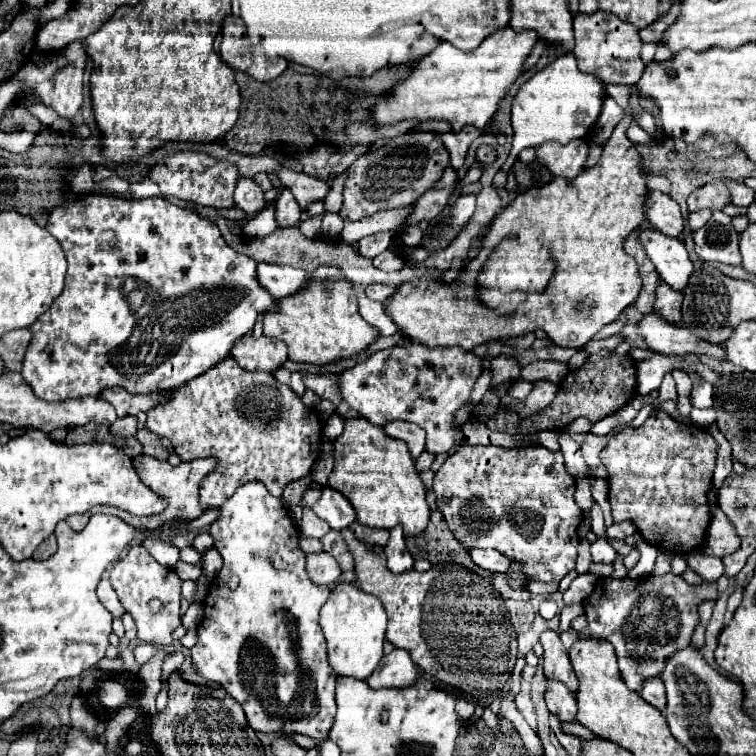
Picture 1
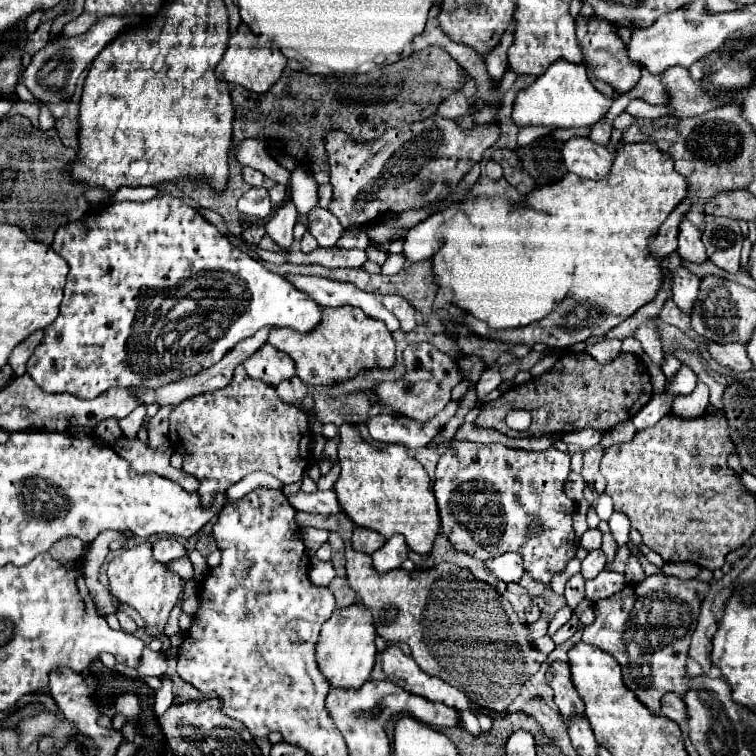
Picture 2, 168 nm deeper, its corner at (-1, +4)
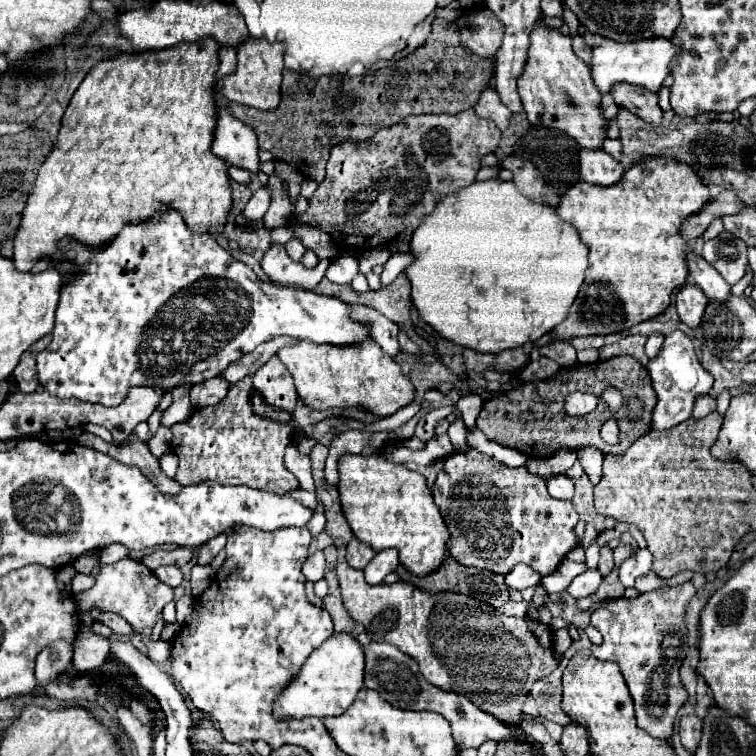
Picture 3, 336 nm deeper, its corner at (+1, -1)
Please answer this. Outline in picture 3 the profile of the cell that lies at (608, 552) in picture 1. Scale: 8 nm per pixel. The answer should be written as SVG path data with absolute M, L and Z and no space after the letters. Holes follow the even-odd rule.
M587 568L583 574L579 574L579 576L573 578L573 582L569 584L567 592L573 598L583 598L583 596L593 594L599 588L599 584L601 584L601 572L597 568L595 570Z

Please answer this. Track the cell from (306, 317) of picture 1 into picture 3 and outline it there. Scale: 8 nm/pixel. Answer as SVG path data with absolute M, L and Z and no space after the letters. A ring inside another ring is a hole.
M371 338L347 346L311 344L299 340L297 344L281 348L277 358L281 358L291 372L299 400L313 410L365 406L379 416L391 416L413 400L413 384L409 378L403 376L397 362Z

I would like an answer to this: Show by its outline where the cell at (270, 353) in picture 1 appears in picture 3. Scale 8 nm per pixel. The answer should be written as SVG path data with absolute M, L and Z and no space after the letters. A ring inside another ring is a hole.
M273 356L253 374L253 386L273 408L293 412L297 404L297 392L293 386L293 378L289 376L289 370L281 364L277 356Z

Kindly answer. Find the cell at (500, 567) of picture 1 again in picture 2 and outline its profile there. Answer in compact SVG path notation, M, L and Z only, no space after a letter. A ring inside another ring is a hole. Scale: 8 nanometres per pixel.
M507 553L507 555L499 555L495 559L489 559L485 561L487 567L505 583L511 583L511 581L519 581L525 573L525 567L523 567L523 559L521 555L517 553Z

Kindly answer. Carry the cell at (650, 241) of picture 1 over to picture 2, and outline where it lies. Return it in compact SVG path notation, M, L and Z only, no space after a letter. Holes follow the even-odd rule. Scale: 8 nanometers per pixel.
M677 267L673 271L673 301L681 311L691 311L699 295L699 285L701 279L689 273L685 267Z

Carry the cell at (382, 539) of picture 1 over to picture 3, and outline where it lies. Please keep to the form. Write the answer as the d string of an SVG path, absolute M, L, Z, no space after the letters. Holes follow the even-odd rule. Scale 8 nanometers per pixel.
M351 538L351 542L347 544L347 562L353 568L363 570L373 560L373 556L375 556L375 550L357 538Z

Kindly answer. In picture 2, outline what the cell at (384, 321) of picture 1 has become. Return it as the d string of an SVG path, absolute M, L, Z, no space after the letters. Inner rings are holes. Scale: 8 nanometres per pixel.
M289 275L289 281L301 291L305 291L307 295L313 295L313 299L325 307L351 305L361 309L371 319L385 321L385 327L389 333L399 329L397 317L383 307L379 297L357 289L353 283L339 283L325 277L301 277L301 275Z

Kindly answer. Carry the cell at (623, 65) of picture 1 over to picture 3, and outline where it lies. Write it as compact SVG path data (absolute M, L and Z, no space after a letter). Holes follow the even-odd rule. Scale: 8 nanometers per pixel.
M619 82L611 88L611 96L613 96L617 106L627 108L629 112L633 112L633 114L641 116L643 120L651 122L653 126L661 124L663 110L657 104L657 94L649 92L647 88Z

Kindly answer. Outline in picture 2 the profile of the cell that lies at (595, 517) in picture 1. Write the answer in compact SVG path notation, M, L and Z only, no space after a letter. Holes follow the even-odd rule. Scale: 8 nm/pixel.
M601 521L601 523L599 523L599 529L603 531L603 545L601 545L601 551L605 553L607 563L611 563L611 561L615 559L615 553L617 553L617 543L615 543L611 531L609 531L607 521Z

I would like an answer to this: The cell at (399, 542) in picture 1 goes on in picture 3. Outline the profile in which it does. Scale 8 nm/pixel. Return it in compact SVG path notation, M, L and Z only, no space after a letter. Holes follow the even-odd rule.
M387 548L387 550L381 550L375 554L375 558L365 566L365 580L369 584L381 584L383 578L393 572L395 568L399 566L399 552L397 548Z

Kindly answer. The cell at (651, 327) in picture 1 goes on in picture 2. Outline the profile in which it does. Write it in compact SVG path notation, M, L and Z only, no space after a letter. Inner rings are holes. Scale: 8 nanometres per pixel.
M709 343L707 349L709 349L711 357L713 357L717 363L733 369L735 373L743 373L743 371L753 369L753 363L751 363L751 359L747 357L745 345L739 345L739 343L731 343L731 345Z

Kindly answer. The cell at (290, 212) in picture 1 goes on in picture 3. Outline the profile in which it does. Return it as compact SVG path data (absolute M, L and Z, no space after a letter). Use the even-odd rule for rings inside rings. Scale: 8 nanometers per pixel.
M271 242L269 250L265 252L263 262L261 262L269 280L273 280L281 286L299 286L299 288L307 288L307 290L315 288L315 284L321 282L329 264L331 264L329 260L323 260L321 272L307 270L303 264L291 260L285 246L277 244L277 242Z

